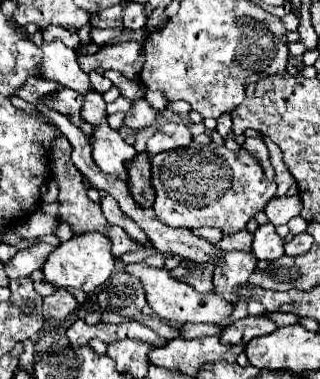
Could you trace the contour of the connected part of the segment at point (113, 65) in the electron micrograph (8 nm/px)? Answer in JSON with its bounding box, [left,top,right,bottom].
[78,41,144,79]

